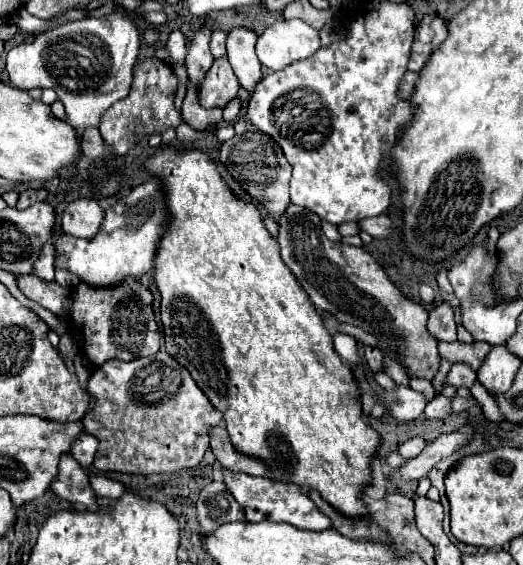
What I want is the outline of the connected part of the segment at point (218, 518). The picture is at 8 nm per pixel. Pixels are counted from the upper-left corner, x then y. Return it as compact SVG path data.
M210 482L200 490L198 498L198 524L202 532L212 532L224 522L244 520L242 506L228 492L224 482Z

